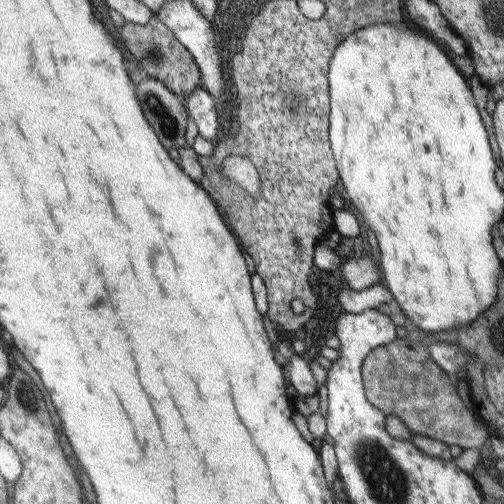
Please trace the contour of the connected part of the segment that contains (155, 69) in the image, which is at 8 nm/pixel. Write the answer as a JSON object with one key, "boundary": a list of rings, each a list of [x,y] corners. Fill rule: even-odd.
{"boundary":[[[156,14],[148,21],[148,24],[140,26],[132,22],[125,21],[118,28],[122,40],[134,58],[138,61],[140,71],[152,79],[164,83],[168,90],[172,91],[177,97],[184,99],[194,92],[201,83],[202,75],[196,65],[196,61],[188,49],[176,39],[175,34],[158,20]]]}

